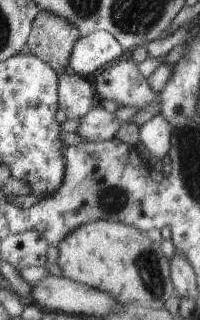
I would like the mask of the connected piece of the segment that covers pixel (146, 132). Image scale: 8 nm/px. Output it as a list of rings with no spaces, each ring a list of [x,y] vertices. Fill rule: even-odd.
[[[158,114],[139,127],[139,139],[153,157],[166,157],[173,149],[173,125]]]

